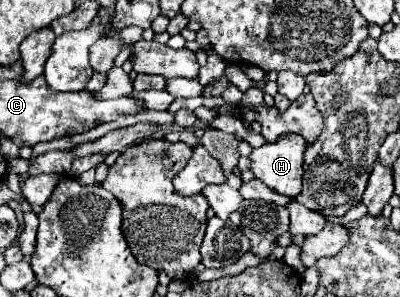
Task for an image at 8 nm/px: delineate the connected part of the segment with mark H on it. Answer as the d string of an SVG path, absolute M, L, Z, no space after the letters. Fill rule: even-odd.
M289 133L277 143L265 143L253 149L249 155L249 169L255 179L263 181L269 189L295 199L301 193L305 147L305 139Z

